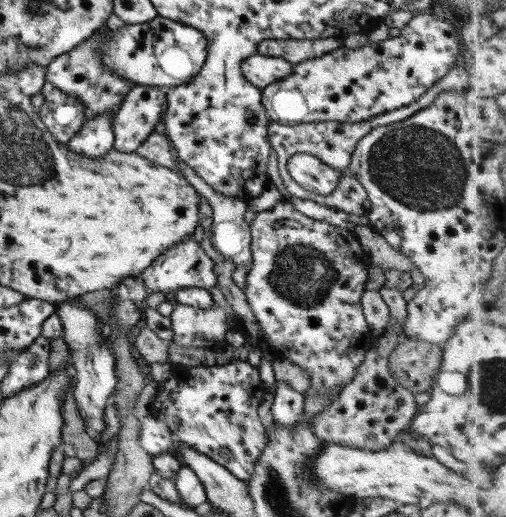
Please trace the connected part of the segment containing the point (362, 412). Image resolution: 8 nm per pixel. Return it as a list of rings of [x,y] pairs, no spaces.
[[[382,287],[378,292],[387,305],[388,320],[393,319],[394,325],[382,335],[378,335],[377,347],[368,349],[362,364],[357,366],[352,379],[344,384],[330,406],[324,406],[309,421],[309,428],[322,441],[355,447],[359,450],[383,450],[390,445],[397,432],[407,430],[410,420],[418,410],[413,402],[413,395],[406,388],[399,386],[388,371],[389,353],[403,335],[396,328],[406,318],[406,302],[402,298],[402,292],[397,289]]]

